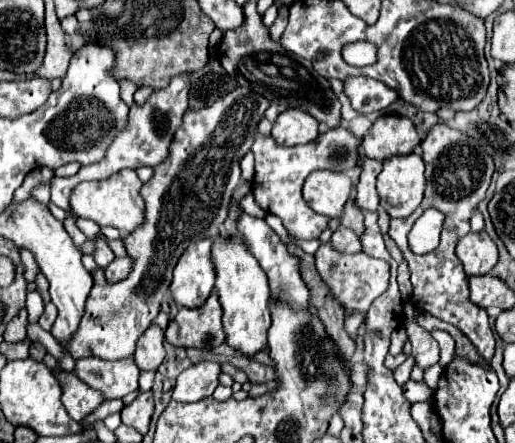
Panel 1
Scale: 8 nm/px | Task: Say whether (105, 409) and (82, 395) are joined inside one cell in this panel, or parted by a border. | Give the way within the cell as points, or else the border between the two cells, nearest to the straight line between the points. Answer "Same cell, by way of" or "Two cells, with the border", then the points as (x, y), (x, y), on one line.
Two cells, with the border (81, 422), (86, 416), (90, 415), (98, 406), (100, 406), (104, 402), (104, 400)

